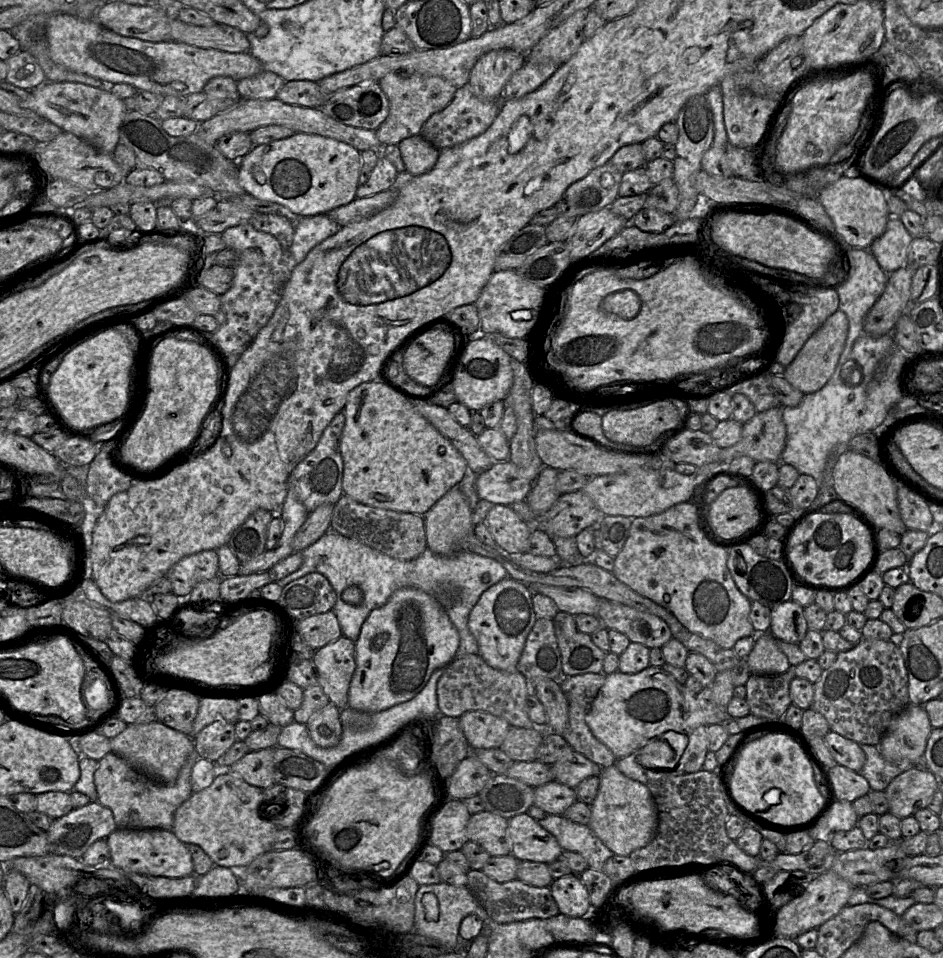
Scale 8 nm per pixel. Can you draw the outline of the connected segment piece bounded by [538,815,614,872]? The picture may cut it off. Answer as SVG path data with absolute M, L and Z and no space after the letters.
M548 815L538 823L556 838L564 851L583 856L592 870L603 872L605 862L614 855L588 825L575 823L563 815Z

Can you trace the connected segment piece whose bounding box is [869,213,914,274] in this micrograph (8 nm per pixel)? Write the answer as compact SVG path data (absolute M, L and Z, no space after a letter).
M891 216L886 230L869 246L880 267L888 274L903 267L908 255L908 249L913 237L900 220L900 216Z

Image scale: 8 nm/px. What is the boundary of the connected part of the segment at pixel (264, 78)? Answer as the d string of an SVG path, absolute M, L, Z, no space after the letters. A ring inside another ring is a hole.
M263 70L237 81L237 89L241 99L273 99L284 83L285 80L276 73Z

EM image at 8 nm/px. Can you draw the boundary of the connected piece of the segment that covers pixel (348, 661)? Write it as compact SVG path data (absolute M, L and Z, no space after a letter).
M342 635L317 649L313 663L318 673L318 684L339 709L348 706L348 691L356 669L355 642Z

